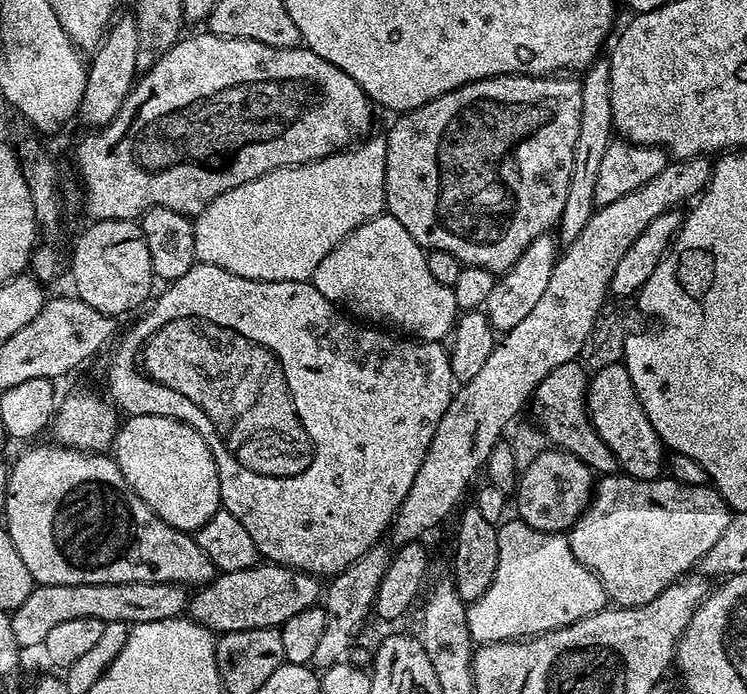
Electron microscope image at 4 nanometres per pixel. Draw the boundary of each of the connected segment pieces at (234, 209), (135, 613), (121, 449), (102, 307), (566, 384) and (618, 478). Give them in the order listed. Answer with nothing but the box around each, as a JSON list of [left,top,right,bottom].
[[192,138,384,280],[11,584,190,645],[114,416,221,533],[72,220,153,317],[534,362,606,462],[567,474,730,608]]

